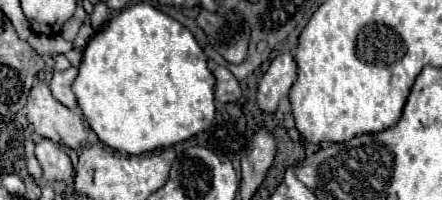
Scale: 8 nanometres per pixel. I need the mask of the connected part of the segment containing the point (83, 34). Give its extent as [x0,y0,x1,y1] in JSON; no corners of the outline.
[73,21,95,51]

